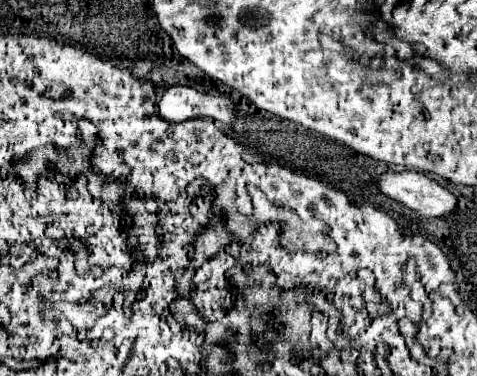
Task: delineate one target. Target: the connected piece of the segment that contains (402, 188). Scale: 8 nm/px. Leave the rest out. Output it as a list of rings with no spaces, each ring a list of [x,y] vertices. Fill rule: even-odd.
[[[418,171],[384,173],[378,177],[378,191],[422,217],[446,215],[456,205],[456,197],[448,189]]]

